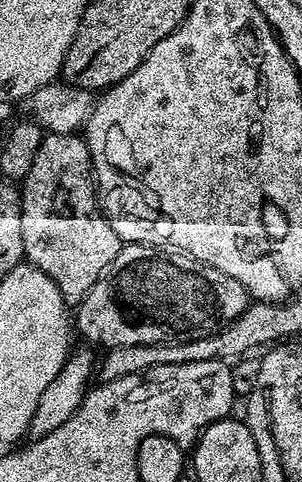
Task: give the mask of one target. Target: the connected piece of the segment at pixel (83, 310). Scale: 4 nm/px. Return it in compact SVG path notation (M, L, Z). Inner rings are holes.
M127 243L124 244L123 250L117 255L117 259L113 259L111 266L103 273L103 278L91 288L89 295L85 295L85 299L79 302L77 306L79 314L76 317L74 314L73 325L77 330L78 336L80 333L87 341L100 341L103 347L107 349L115 349L118 345L178 345L180 341L205 339L209 335L213 335L217 332L217 327L237 319L237 315L241 315L241 311L245 311L248 304L249 298L245 287L241 287L241 283L237 283L237 279L232 279L230 275L225 275L225 271L217 271L217 267L209 267L197 259L188 257L186 253L156 249L154 245Z

